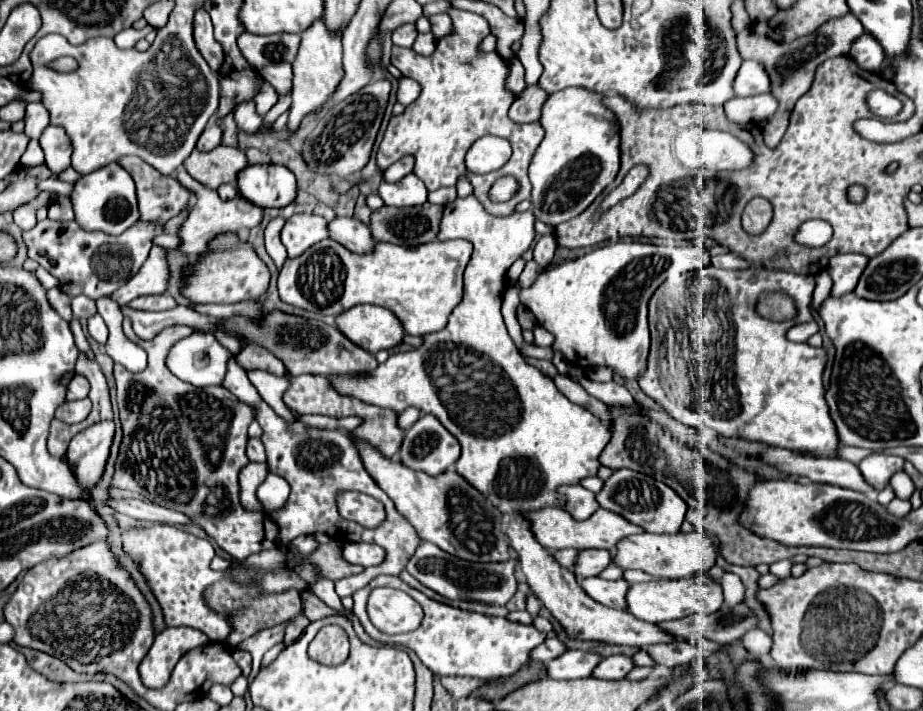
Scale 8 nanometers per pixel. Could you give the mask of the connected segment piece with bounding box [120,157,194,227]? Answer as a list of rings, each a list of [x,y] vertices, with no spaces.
[[[122,157],[120,165],[132,175],[136,183],[138,193],[138,207],[140,207],[140,219],[146,223],[158,223],[158,227],[164,227],[174,215],[180,215],[182,211],[188,211],[190,201],[194,197],[192,191],[188,191],[182,183],[178,183],[172,175],[162,175],[148,163],[144,163],[140,157]]]

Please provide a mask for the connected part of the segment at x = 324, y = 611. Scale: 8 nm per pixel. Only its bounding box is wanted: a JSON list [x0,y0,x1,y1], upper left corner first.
[302,591,352,621]

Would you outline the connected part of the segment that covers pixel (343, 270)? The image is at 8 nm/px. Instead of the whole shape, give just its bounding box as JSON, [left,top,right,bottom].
[278,239,472,335]

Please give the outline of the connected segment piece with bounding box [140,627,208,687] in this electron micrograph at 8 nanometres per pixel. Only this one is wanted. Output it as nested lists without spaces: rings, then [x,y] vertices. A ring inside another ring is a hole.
[[[176,627],[176,629],[162,631],[160,635],[156,635],[152,649],[148,651],[146,659],[140,665],[142,681],[148,687],[162,687],[168,681],[180,655],[184,655],[192,647],[200,647],[206,643],[208,643],[208,637],[190,627],[186,629]]]

